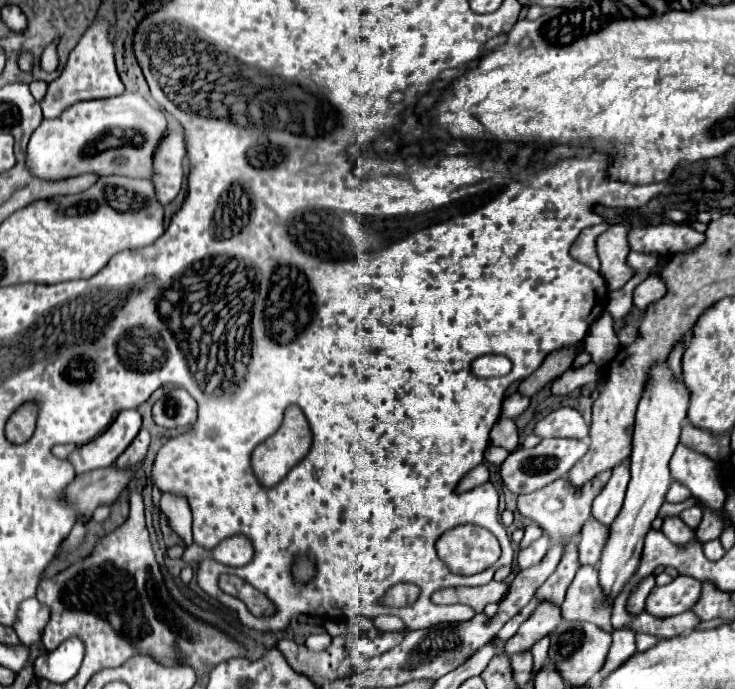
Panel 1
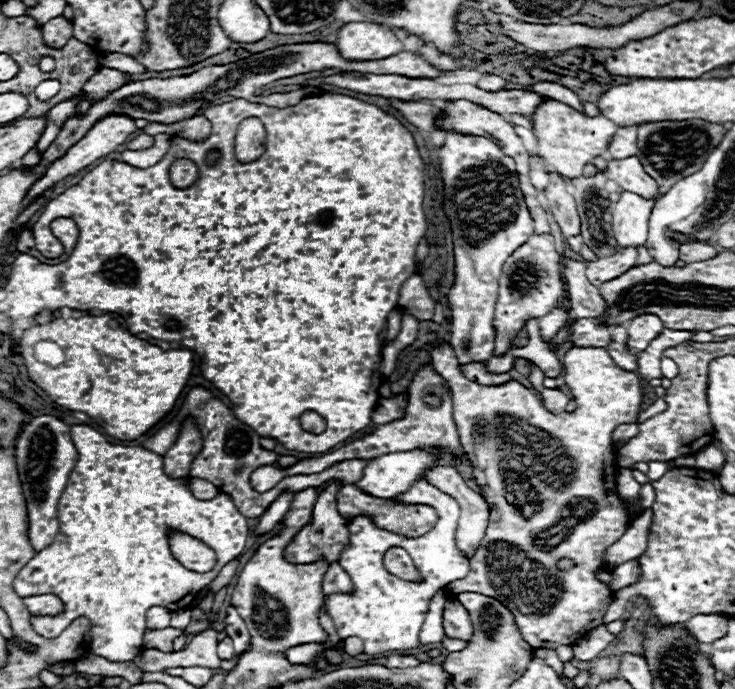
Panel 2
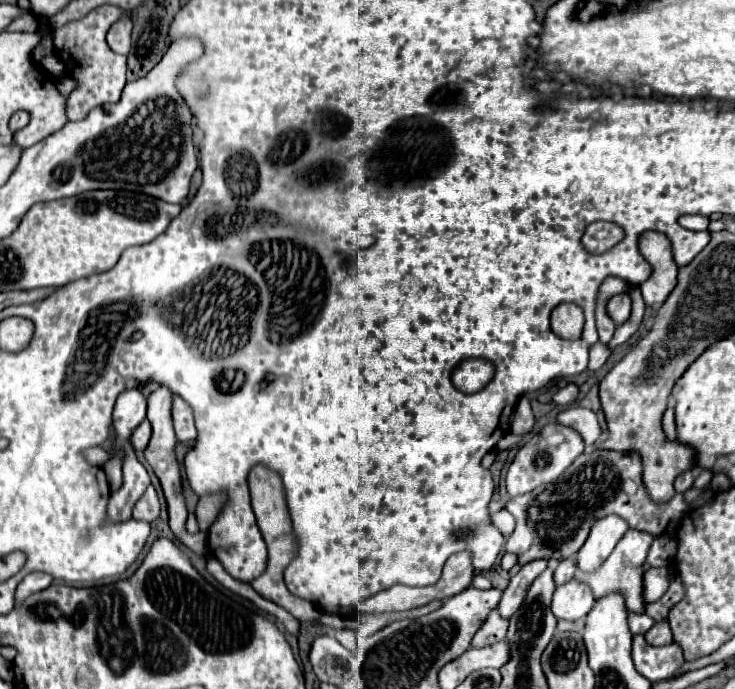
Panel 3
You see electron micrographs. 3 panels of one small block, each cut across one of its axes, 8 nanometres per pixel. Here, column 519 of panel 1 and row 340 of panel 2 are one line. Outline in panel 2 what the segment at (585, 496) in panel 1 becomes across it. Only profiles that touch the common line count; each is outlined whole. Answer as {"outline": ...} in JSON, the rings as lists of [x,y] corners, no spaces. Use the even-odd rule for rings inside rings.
{"outline":[[[532,234],[528,240],[526,240],[526,244],[522,244],[510,258],[508,258],[508,262],[504,264],[504,272],[502,272],[502,276],[500,276],[500,280],[498,280],[498,302],[496,302],[496,312],[494,312],[494,326],[496,326],[496,352],[494,352],[494,356],[498,356],[498,354],[504,354],[508,348],[510,348],[510,340],[512,340],[512,336],[516,336],[518,332],[520,332],[520,328],[526,324],[526,320],[528,318],[542,318],[542,316],[546,316],[552,308],[556,308],[556,306],[562,306],[560,302],[562,302],[562,282],[560,282],[560,274],[558,274],[558,252],[556,252],[556,248],[554,248],[554,236],[552,234]]]}

